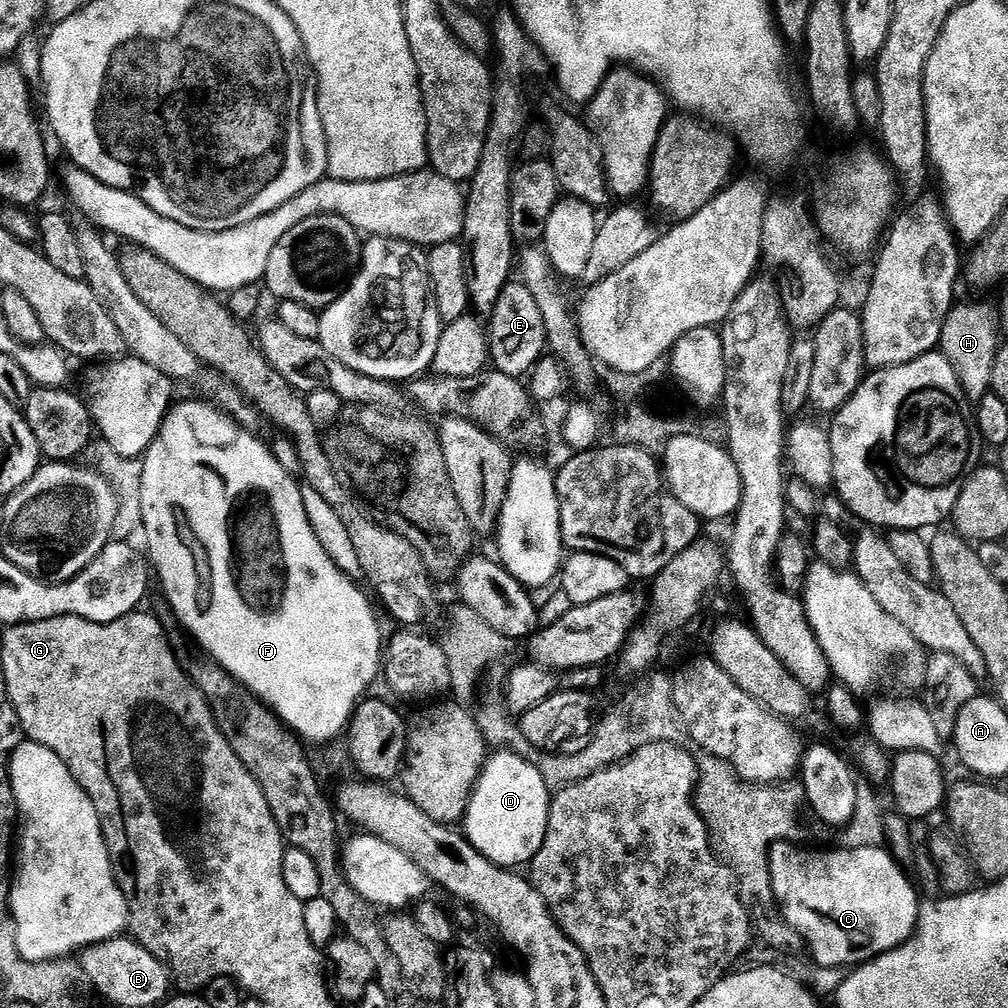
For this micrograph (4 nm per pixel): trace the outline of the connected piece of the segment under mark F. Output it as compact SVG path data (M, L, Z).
M200 400L177 403L165 417L156 440L142 456L142 536L148 539L147 559L154 569L155 579L157 576L164 587L163 599L168 601L176 619L187 629L191 639L195 643L197 640L208 651L205 653L211 659L217 660L241 686L267 704L297 736L308 740L312 738L317 742L330 741L347 729L352 711L367 693L364 691L375 682L376 675L377 678L381 675L382 640L380 644L380 624L376 621L376 612L371 602L364 597L365 589L360 589L355 579L340 570L318 542L306 516L297 477L281 466L267 443L263 444L254 433L239 428L214 405Z

